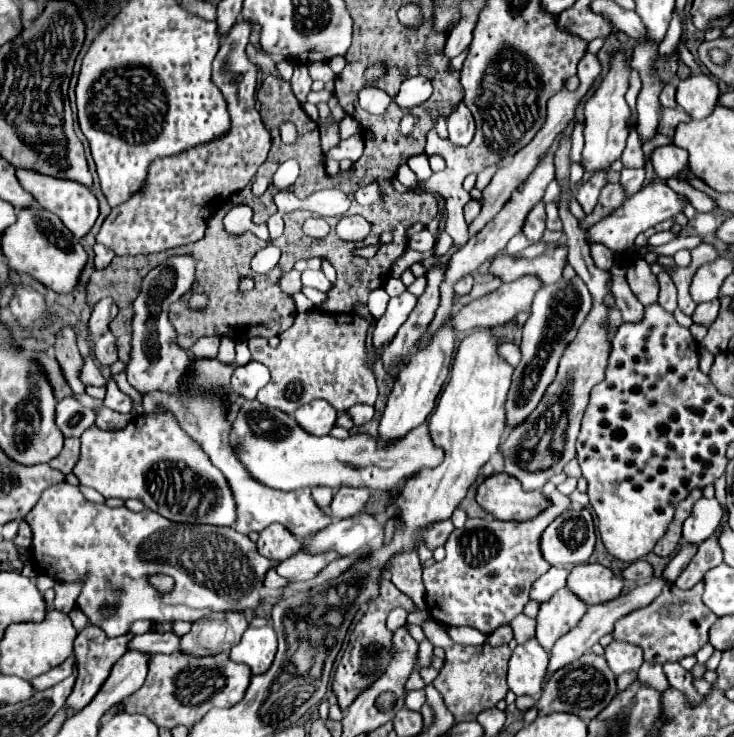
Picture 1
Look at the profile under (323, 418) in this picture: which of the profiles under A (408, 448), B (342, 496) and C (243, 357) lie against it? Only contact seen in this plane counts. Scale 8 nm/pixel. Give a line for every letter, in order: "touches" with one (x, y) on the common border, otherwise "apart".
A: touches (306, 430)
B: apart
C: apart

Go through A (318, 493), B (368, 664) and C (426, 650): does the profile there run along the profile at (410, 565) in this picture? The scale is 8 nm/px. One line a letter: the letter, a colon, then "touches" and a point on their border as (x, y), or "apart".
A: apart
B: touches (401, 591)
C: apart

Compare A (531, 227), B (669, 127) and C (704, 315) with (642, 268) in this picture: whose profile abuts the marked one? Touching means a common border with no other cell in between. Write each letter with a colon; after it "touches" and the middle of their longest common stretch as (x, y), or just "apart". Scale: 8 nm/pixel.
A: apart
B: apart
C: apart

